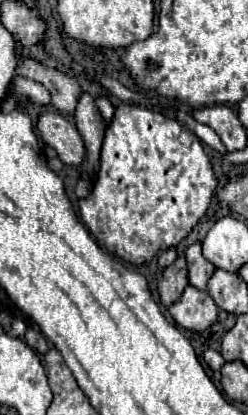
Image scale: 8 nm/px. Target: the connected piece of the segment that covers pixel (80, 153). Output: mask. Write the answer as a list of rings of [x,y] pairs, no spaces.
[[[54,111],[42,113],[36,129],[38,129],[42,141],[56,149],[56,153],[64,165],[70,165],[70,167],[82,165],[82,161],[86,157],[86,147],[84,147],[84,141],[80,137],[76,125],[72,125],[66,117],[62,117],[60,113],[54,113]]]

